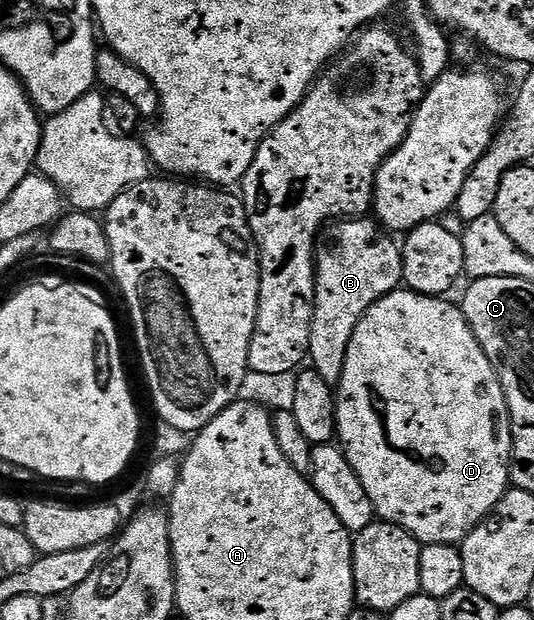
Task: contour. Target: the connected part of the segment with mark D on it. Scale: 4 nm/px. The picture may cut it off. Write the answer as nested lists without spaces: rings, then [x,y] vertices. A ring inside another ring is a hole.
[[[400,287],[395,292],[385,295],[357,323],[353,339],[349,339],[349,351],[345,355],[345,371],[341,375],[335,398],[335,427],[337,441],[346,453],[353,471],[361,479],[369,499],[373,499],[376,514],[382,520],[393,523],[409,535],[419,540],[420,546],[433,543],[459,545],[478,527],[487,516],[495,510],[495,505],[502,499],[509,488],[511,480],[511,420],[507,410],[505,391],[499,377],[491,366],[491,360],[485,355],[481,343],[473,335],[465,319],[462,308],[442,296],[415,293],[408,287]]]

